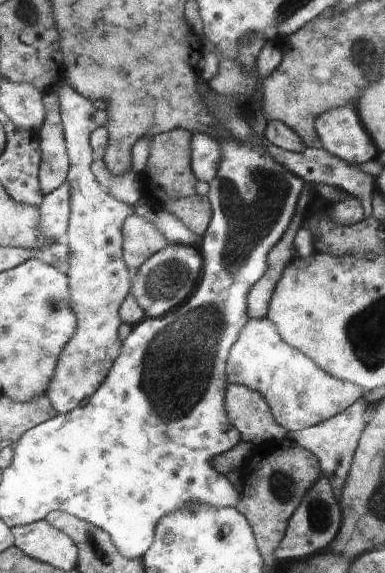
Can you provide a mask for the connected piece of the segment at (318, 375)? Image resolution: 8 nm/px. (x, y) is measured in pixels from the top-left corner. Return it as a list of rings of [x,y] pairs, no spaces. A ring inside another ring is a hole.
[[[249,319],[229,349],[225,375],[229,384],[245,385],[263,395],[275,421],[287,430],[302,430],[331,419],[365,393],[363,388],[319,369],[309,357],[287,345],[269,319]]]

